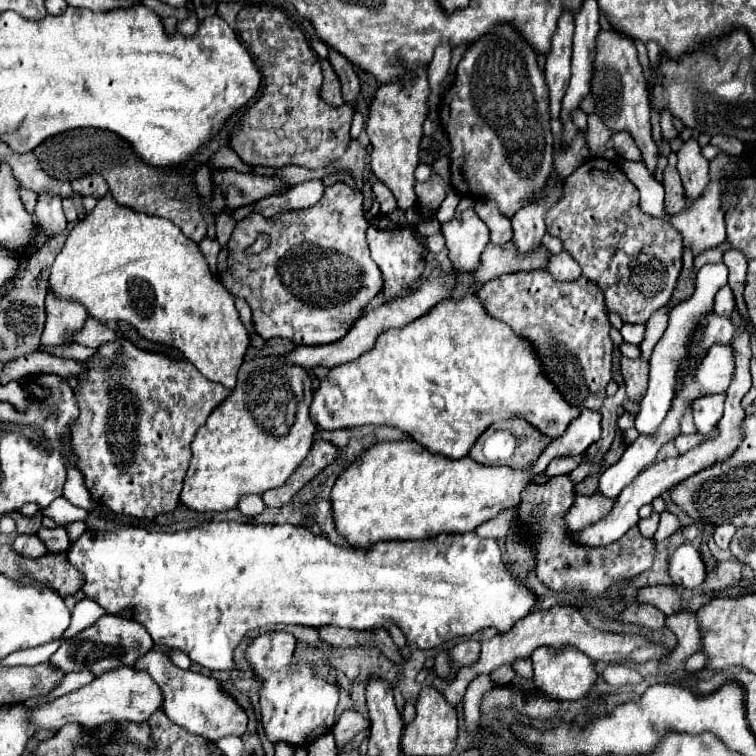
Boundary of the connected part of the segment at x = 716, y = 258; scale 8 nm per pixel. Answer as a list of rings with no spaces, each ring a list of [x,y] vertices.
[[[717,247],[716,249],[708,249],[698,257],[695,257],[693,266],[693,282],[695,282],[698,270],[703,265],[705,265],[706,263],[722,262],[722,258],[725,252],[726,248]]]

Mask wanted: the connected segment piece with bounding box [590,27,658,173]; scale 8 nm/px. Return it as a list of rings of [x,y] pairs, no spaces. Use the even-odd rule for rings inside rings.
[[[600,29],[596,35],[596,57],[590,81],[590,95],[594,97],[594,113],[600,115],[604,125],[610,131],[628,131],[638,147],[642,147],[646,167],[650,173],[656,169],[658,149],[652,141],[650,127],[650,105],[648,105],[648,87],[646,77],[642,73],[642,65],[638,61],[638,53],[630,37],[618,29]]]

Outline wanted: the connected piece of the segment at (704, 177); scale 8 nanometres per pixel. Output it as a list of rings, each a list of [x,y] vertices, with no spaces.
[[[688,139],[678,149],[678,171],[686,189],[686,201],[694,201],[708,185],[708,161],[700,153],[696,139]]]

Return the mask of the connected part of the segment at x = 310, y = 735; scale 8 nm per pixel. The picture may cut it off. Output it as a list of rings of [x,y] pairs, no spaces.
[[[266,631],[256,635],[244,651],[254,677],[262,683],[260,707],[264,735],[272,743],[288,743],[292,747],[304,747],[308,741],[328,733],[334,725],[334,711],[338,705],[338,685],[324,681],[308,661],[294,663],[296,637],[288,631]]]

